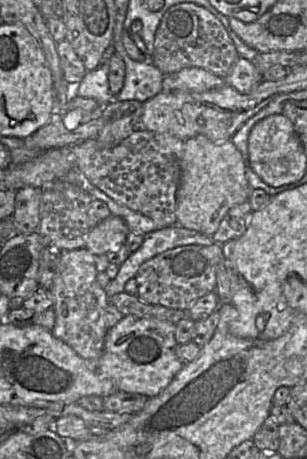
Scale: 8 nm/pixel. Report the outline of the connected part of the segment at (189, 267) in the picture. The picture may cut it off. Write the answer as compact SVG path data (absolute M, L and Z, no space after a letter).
M186 245L167 250L143 263L135 280L138 298L151 305L187 310L198 298L215 291L216 274L223 256L222 246Z

